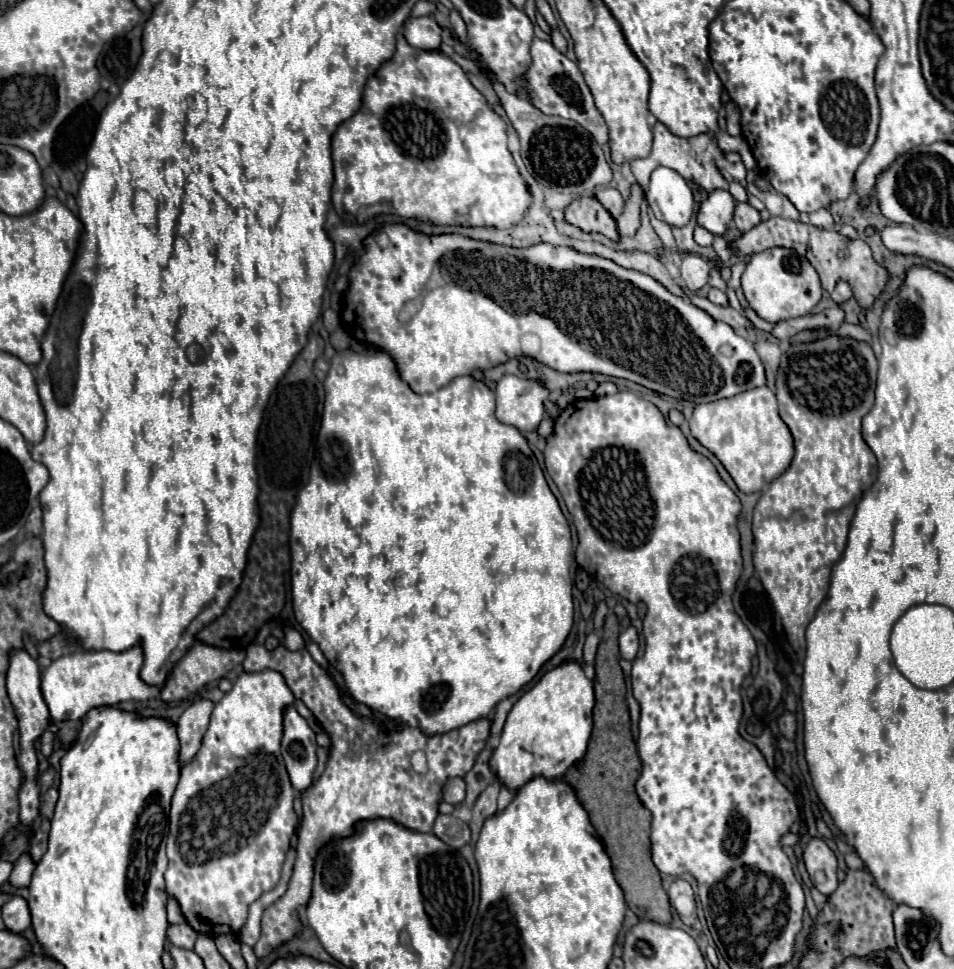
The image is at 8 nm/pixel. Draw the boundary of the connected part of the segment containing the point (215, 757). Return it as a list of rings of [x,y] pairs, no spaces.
[[[262,670],[240,674],[234,688],[214,706],[202,748],[180,772],[180,782],[172,796],[170,808],[170,864],[164,878],[166,892],[178,900],[186,922],[196,932],[210,936],[228,932],[238,934],[246,922],[248,906],[262,892],[272,890],[280,880],[282,864],[298,820],[294,812],[294,788],[280,756],[282,712],[292,702],[294,694],[278,672]]]

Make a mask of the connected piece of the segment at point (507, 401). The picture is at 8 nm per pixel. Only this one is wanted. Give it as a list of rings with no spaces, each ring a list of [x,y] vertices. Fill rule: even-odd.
[[[506,374],[496,384],[496,418],[502,424],[516,426],[520,432],[536,430],[544,416],[548,390],[534,380],[522,380]]]

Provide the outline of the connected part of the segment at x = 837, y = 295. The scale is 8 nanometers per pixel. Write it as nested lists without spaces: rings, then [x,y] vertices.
[[[838,282],[838,284],[836,284],[836,290],[834,290],[830,296],[832,296],[832,300],[834,300],[836,304],[844,304],[846,300],[852,298],[852,290],[850,290],[850,286],[848,286],[846,282]]]

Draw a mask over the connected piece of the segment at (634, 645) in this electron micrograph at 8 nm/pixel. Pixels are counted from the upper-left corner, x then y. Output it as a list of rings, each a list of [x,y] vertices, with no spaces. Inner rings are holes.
[[[626,628],[622,634],[620,634],[620,656],[624,660],[634,660],[636,658],[636,652],[638,652],[638,632],[636,628]]]

